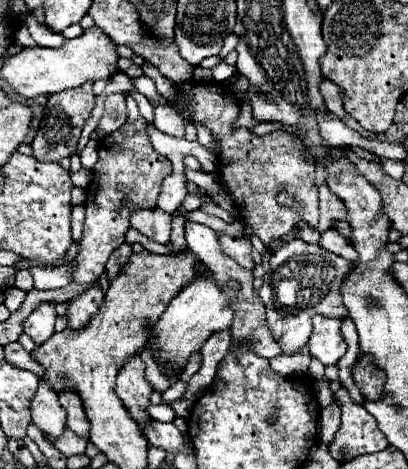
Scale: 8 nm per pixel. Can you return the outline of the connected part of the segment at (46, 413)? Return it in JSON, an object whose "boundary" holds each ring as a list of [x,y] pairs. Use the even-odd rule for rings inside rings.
{"boundary":[[[44,381],[38,383],[38,391],[30,403],[32,423],[42,429],[42,433],[54,441],[66,428],[66,409],[58,403],[58,395]]]}

